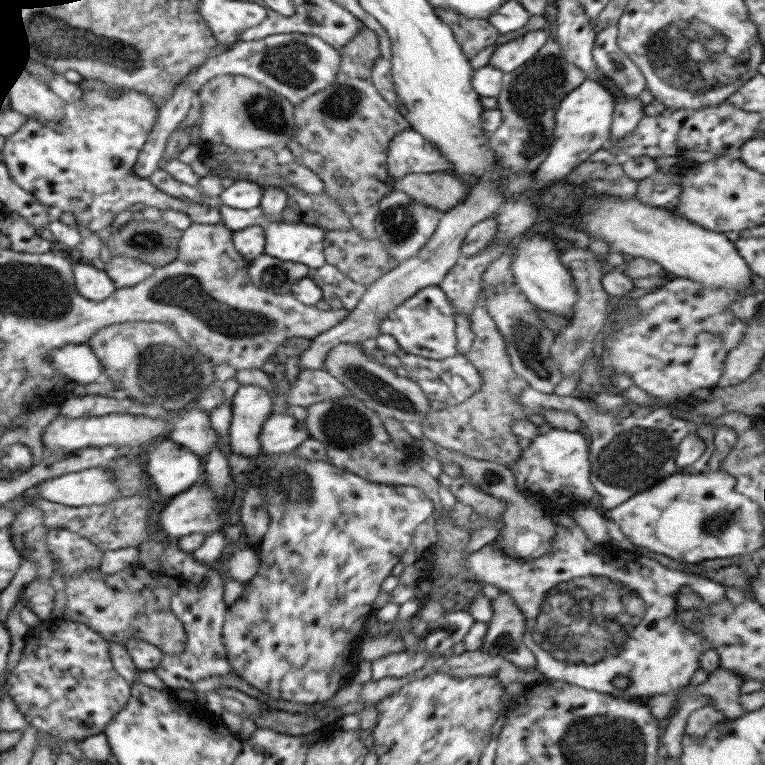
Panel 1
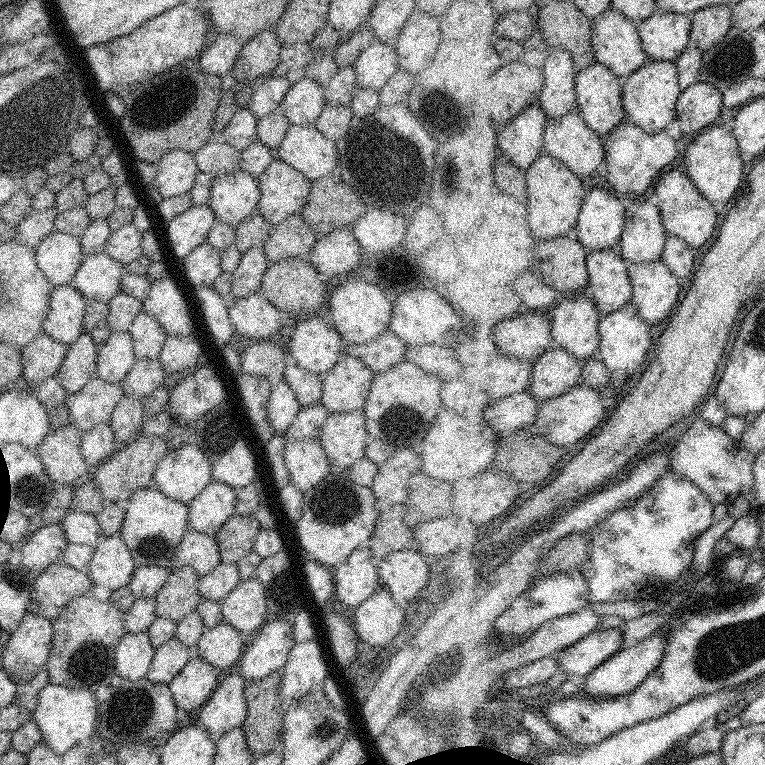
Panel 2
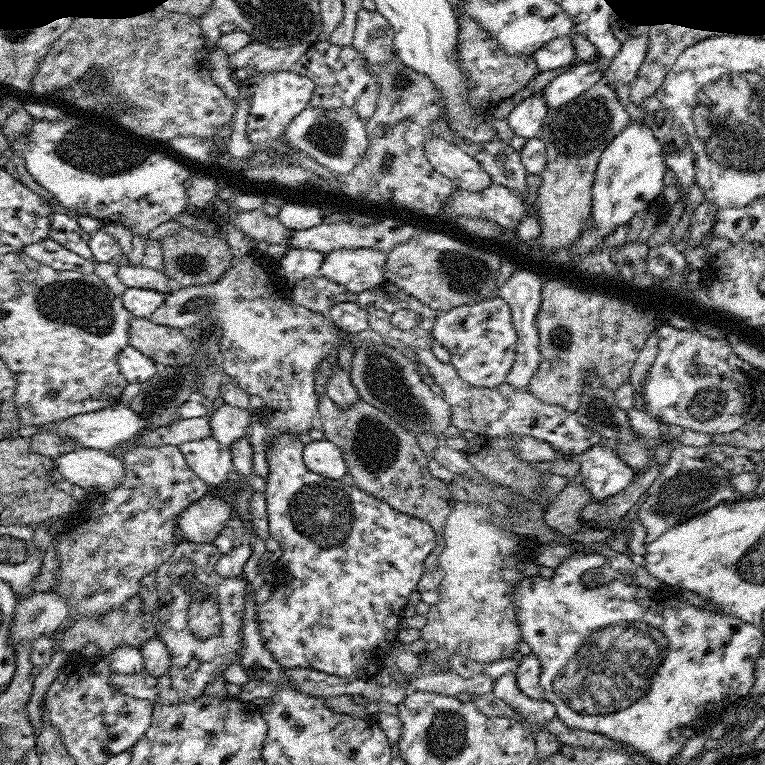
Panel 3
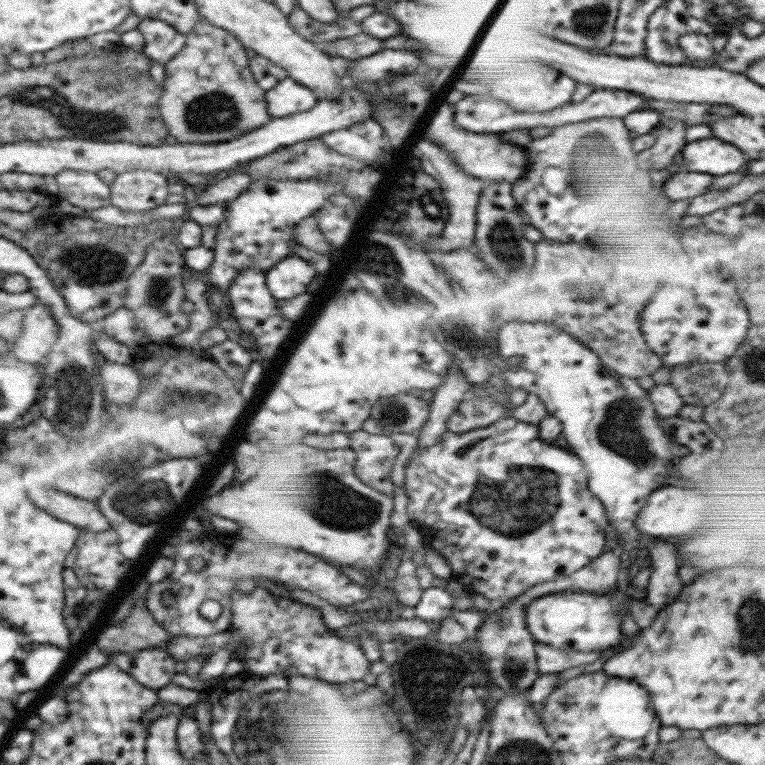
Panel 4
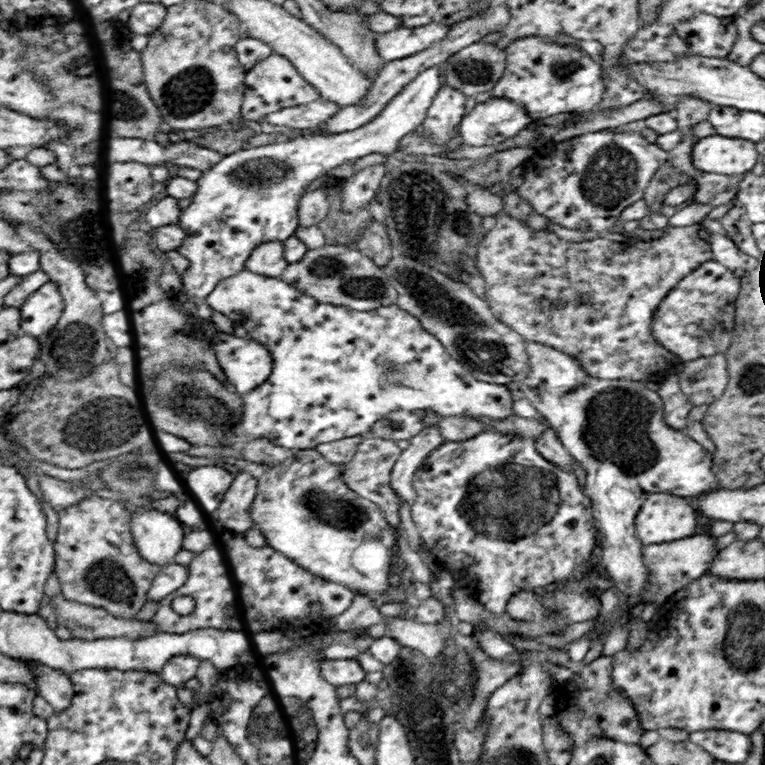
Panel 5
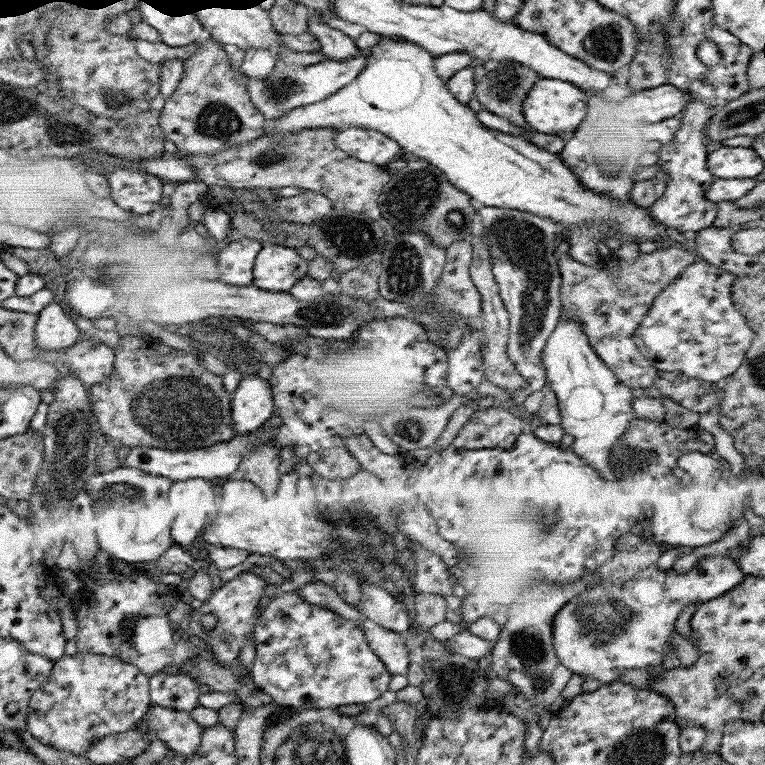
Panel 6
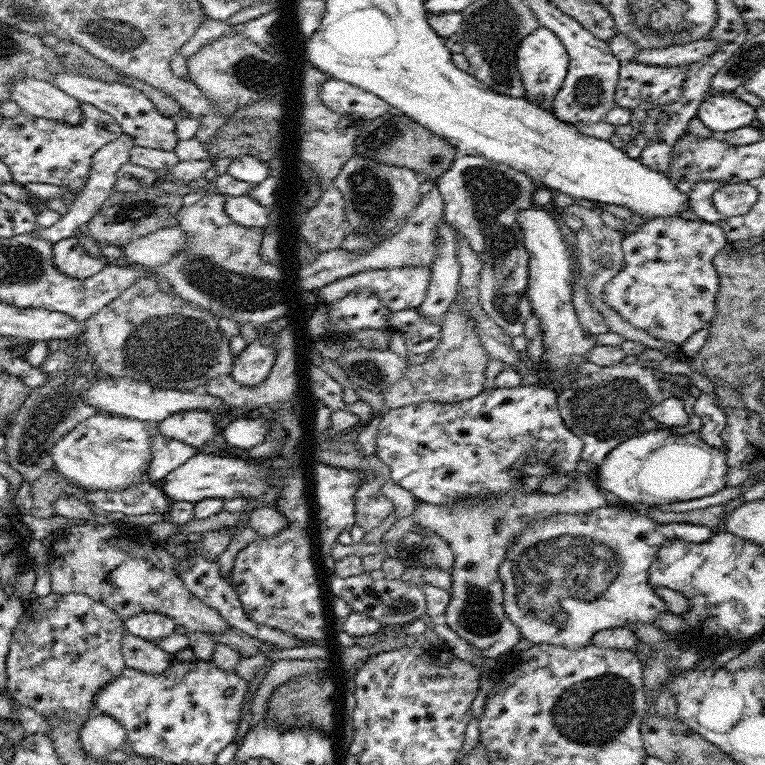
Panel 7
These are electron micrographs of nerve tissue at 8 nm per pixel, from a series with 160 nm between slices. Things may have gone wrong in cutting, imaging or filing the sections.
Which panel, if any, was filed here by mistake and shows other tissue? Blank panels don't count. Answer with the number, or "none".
2

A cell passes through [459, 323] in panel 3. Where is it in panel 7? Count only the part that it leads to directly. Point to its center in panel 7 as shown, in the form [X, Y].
[403, 289]

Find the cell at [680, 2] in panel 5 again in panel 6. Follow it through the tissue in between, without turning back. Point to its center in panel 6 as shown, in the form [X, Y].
[742, 0]

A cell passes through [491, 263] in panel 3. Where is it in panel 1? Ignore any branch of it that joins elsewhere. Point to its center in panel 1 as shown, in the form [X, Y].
[361, 261]

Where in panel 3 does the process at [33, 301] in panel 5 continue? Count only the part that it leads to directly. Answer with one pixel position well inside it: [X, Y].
[142, 303]

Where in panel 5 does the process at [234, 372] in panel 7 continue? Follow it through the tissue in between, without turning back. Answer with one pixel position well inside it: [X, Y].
[247, 364]

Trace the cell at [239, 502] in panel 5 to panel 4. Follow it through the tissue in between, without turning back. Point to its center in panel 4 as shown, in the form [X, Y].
[250, 458]

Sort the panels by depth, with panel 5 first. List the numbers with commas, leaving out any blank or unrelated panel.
5, 4, 6, 7, 1, 3

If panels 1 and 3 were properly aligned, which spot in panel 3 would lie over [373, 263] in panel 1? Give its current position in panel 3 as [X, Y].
[441, 277]

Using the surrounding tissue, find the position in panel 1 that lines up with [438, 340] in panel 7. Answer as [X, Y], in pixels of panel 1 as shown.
[471, 389]

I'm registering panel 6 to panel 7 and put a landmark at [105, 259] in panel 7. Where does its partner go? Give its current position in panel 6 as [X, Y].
[96, 320]

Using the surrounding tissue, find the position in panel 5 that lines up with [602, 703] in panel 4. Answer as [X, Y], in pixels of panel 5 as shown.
[588, 705]

